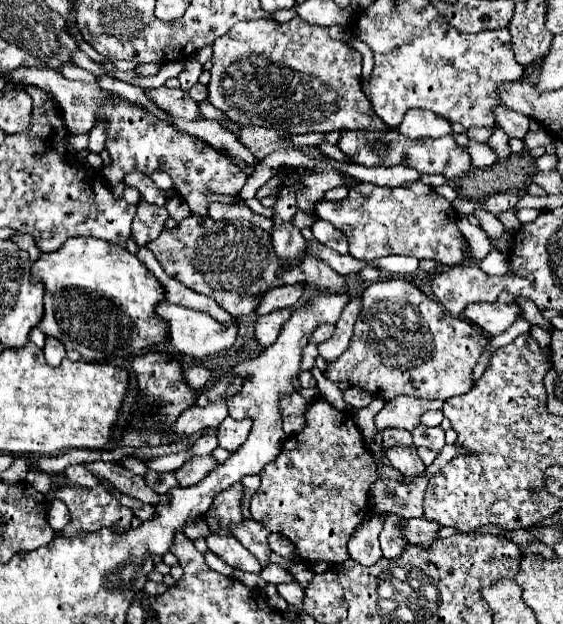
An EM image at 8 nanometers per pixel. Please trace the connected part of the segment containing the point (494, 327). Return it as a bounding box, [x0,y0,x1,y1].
[464,302,522,336]

